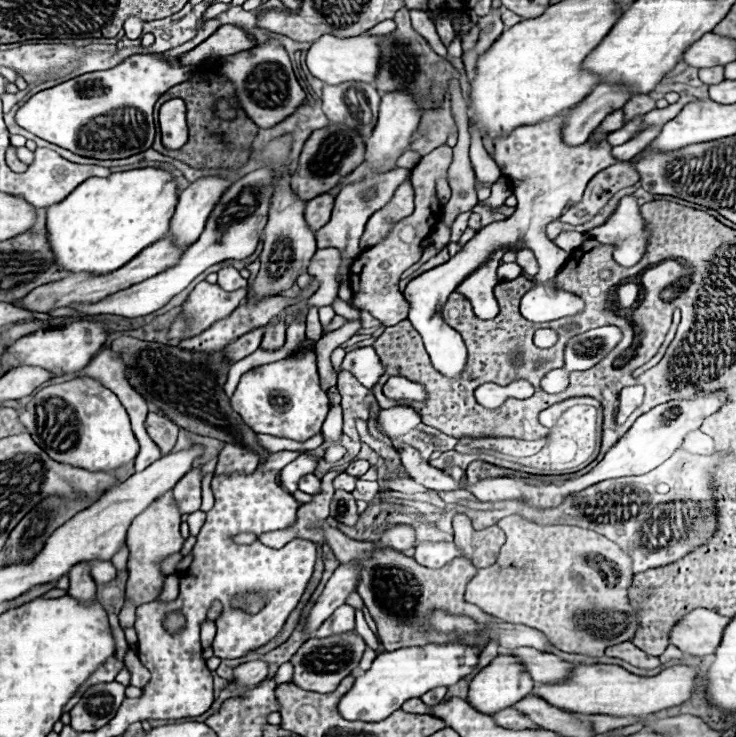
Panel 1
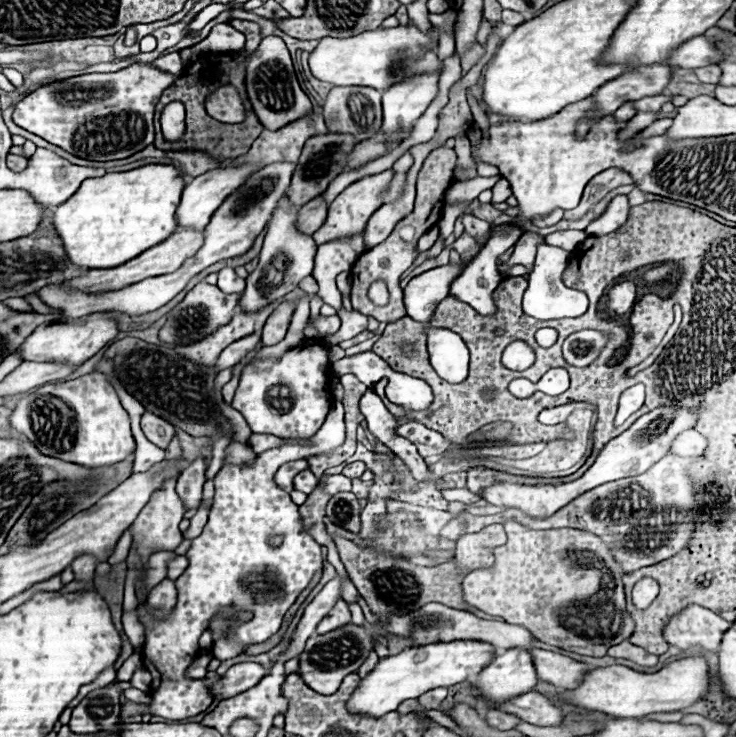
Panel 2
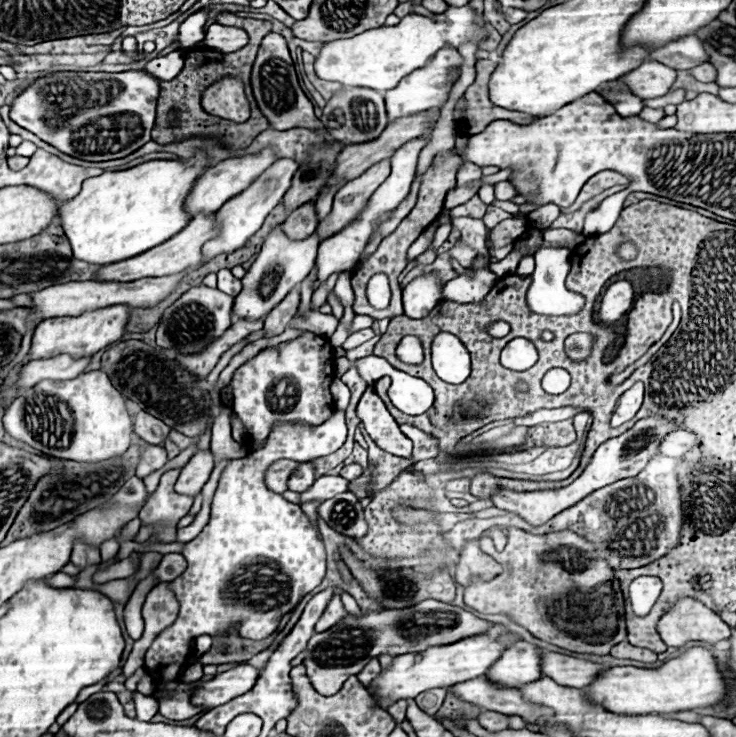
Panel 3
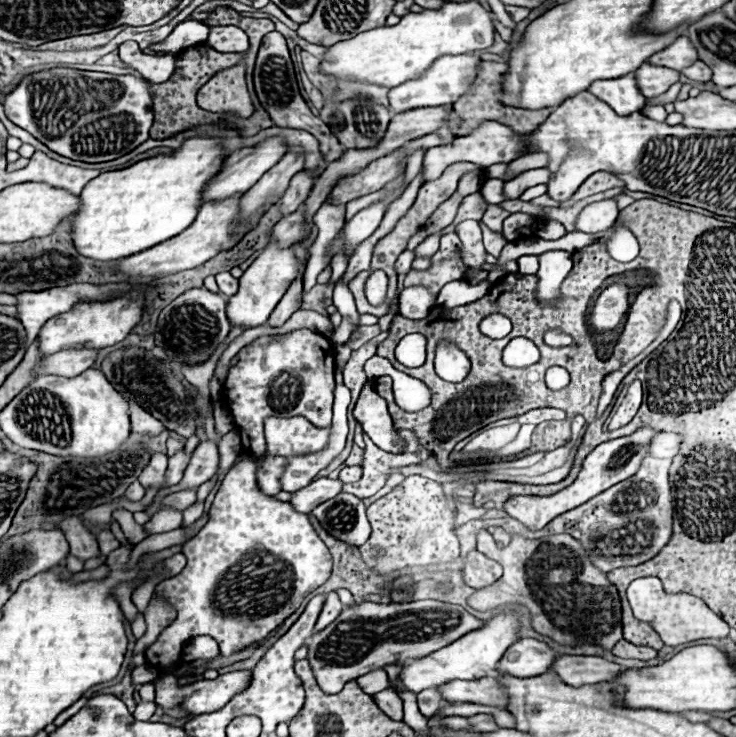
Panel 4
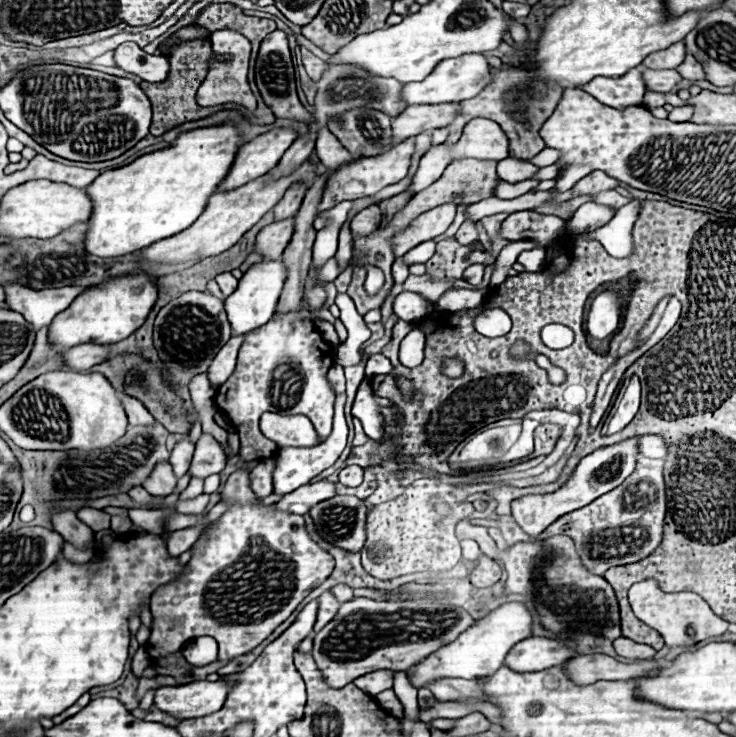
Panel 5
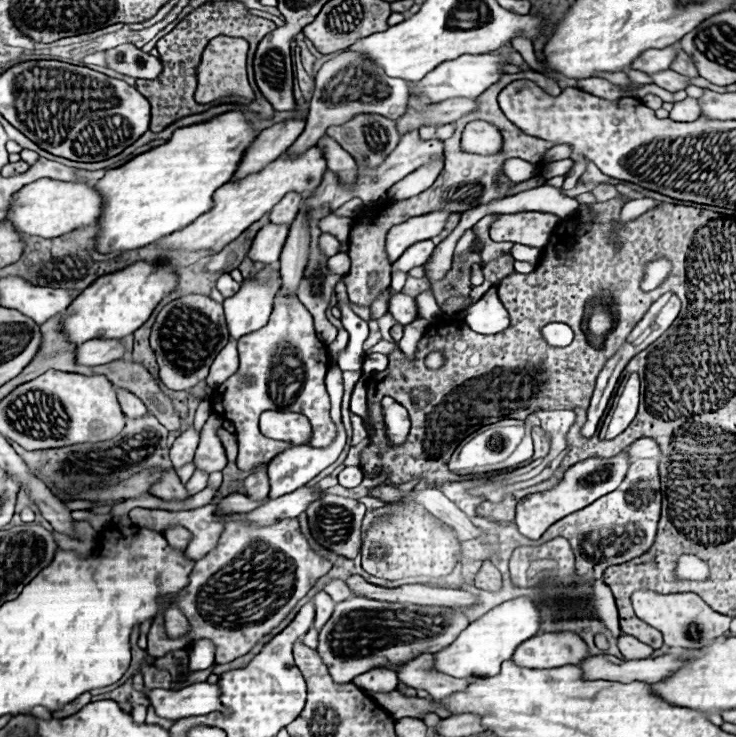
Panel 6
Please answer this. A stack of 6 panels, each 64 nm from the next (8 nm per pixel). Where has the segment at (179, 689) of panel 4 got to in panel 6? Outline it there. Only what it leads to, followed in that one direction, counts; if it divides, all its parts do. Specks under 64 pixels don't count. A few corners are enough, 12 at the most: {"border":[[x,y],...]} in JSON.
{"border":[[196,682],[180,690],[150,690],[158,716],[180,720],[214,710],[218,684]]}

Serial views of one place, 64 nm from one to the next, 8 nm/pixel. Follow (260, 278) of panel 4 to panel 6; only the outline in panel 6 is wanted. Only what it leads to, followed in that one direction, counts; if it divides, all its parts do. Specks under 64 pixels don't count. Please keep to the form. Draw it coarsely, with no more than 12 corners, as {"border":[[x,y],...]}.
{"border":[[280,270],[244,280],[224,300],[230,338],[262,328],[272,314]]}

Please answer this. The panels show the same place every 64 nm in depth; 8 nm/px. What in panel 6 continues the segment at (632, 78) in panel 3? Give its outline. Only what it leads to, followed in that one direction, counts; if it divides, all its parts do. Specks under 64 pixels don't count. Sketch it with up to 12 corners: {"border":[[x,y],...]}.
{"border":[[656,72],[652,84],[678,92],[688,86],[688,78],[678,72]]}

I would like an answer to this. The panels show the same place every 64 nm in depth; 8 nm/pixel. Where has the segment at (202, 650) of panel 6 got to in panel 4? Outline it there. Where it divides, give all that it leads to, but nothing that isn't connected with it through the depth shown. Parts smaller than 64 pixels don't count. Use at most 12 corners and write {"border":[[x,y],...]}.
{"border":[[196,636],[184,660],[214,658],[218,644],[210,636]]}

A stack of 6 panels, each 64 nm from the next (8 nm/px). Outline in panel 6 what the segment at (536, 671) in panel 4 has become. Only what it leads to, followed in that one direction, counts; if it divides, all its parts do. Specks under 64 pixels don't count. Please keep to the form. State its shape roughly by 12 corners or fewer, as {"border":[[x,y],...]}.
{"border":[[574,632],[532,636],[516,648],[522,668],[580,664],[588,648]]}

